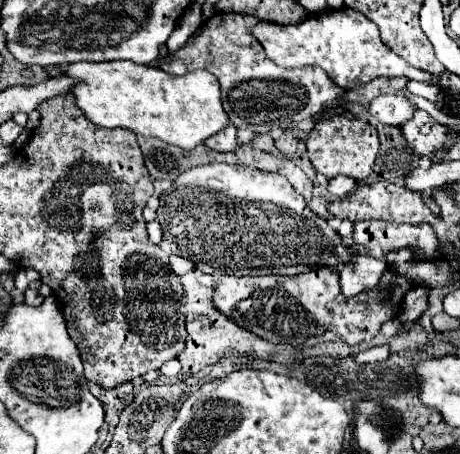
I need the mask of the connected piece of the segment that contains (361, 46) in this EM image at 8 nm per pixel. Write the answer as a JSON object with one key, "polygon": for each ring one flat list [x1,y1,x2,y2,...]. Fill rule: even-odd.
{"polygon":[[342,7,330,13,314,13,296,25,278,25,258,21,250,33,262,43,266,55,284,69,316,65,328,73,328,77,342,89,358,89,376,77,406,77,416,81,434,81,434,77,408,65,388,49,378,33,378,27,366,19,360,11]]}

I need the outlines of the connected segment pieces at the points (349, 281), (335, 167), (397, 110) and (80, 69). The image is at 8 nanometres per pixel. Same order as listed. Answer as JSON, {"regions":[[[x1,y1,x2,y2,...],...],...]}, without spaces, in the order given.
{"regions":[[[356,255,340,271,340,289,346,297,354,297,362,291,374,289,386,273,386,259,374,259,370,255]],[[332,117,314,125,308,135,308,157,318,173,332,179,336,175,346,175,356,181,364,181,370,177,376,155,378,155,378,133,376,129,360,119]],[[380,95,376,99,370,101,368,111,382,123,388,125,400,125,404,121,408,121,414,113,416,105,406,99,404,95]],[[110,61,72,63,64,69,64,75,78,79,72,93,76,95,76,103,86,113,88,121,108,129,126,127,144,137,156,137,182,149,194,149,208,137,222,131,230,121,220,101,220,85,208,71,192,71,182,77,170,77,158,67,138,65,132,61]]]}

